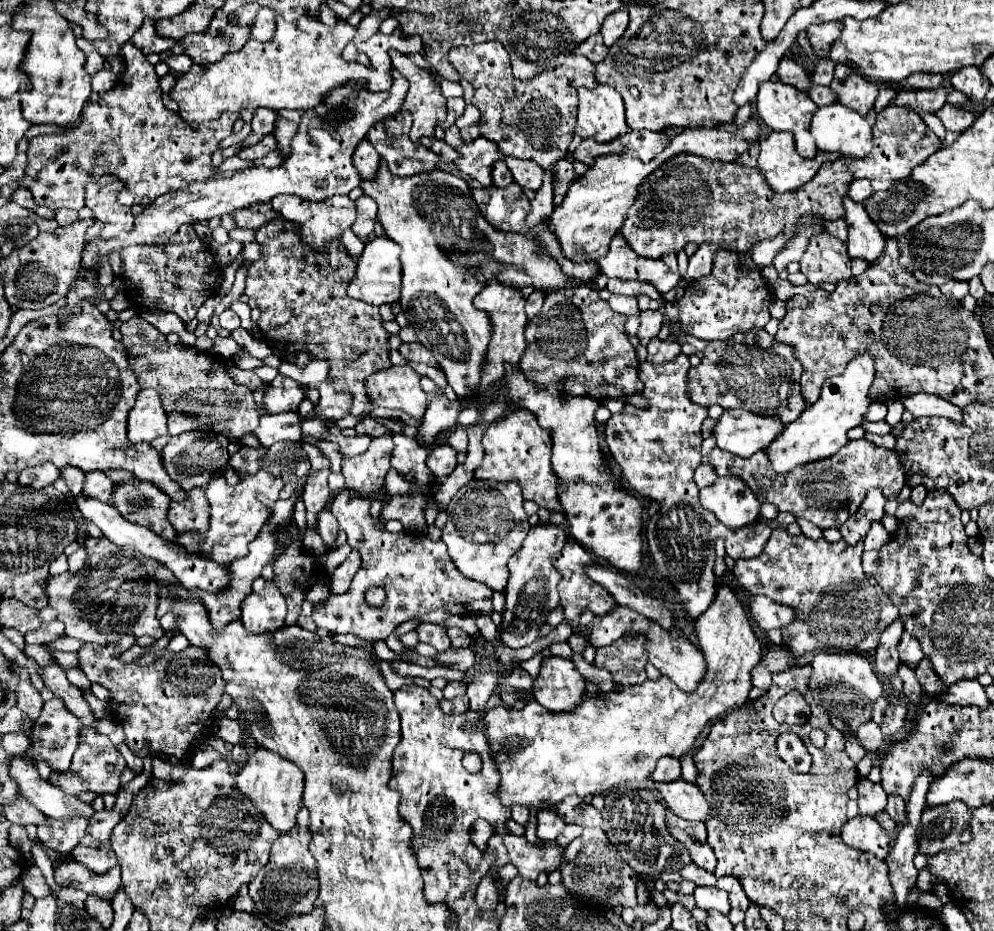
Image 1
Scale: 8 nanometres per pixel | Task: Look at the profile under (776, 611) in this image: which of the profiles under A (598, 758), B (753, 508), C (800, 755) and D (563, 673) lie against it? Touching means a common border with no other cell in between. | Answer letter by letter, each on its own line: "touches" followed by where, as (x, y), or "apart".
A: touches (748, 614)
B: apart
C: apart
D: apart

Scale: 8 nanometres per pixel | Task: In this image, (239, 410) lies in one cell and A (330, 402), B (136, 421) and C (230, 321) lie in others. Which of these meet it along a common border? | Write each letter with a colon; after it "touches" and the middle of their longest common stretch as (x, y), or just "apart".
A: apart
B: touches (162, 406)
C: apart

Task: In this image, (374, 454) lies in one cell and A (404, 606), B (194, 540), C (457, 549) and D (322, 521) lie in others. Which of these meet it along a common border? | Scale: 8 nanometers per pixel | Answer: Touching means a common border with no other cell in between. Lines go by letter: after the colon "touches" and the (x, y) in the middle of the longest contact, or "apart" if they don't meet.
A: touches (358, 493)
B: apart
C: apart
D: apart

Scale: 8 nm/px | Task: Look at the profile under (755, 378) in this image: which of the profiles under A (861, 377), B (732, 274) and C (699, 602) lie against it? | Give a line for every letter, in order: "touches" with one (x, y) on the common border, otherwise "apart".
A: touches (798, 417)
B: touches (736, 333)
C: touches (687, 392)

